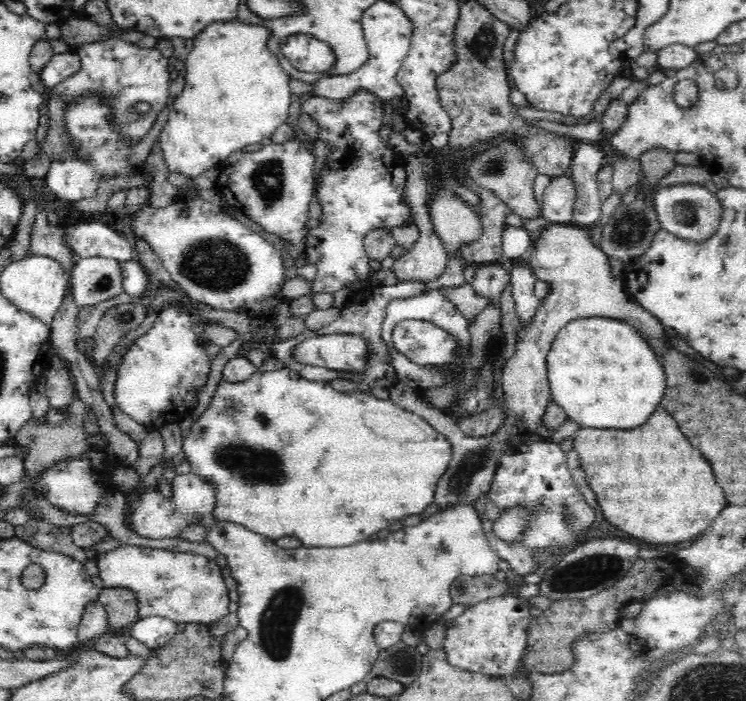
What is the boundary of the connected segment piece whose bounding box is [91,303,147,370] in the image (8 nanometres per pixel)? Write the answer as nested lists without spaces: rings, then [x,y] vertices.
[[[139,303],[112,306],[101,317],[93,336],[94,354],[92,364],[100,370],[114,346],[132,330],[136,330],[147,315],[147,308]]]

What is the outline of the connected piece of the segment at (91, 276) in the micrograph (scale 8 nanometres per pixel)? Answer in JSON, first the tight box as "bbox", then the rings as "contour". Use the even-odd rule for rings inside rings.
{"bbox":[69,256,124,307],"contour":[[[77,256],[75,267],[70,272],[69,284],[75,304],[79,307],[94,306],[98,303],[110,300],[124,292],[122,284],[122,269],[120,261],[100,256],[80,257]]]}

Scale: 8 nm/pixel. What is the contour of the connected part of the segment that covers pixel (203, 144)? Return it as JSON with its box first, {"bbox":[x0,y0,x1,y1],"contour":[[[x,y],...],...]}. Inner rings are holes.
{"bbox":[158,18,292,180],"contour":[[[233,18],[232,20],[219,20],[210,23],[206,26],[206,28],[202,29],[202,32],[199,32],[193,38],[193,48],[189,52],[184,63],[180,66],[180,69],[185,75],[184,90],[180,96],[177,96],[174,99],[173,109],[169,112],[168,121],[159,135],[158,143],[163,152],[163,160],[165,161],[170,173],[174,172],[186,174],[193,180],[197,176],[200,176],[203,172],[210,170],[210,168],[223,164],[226,158],[228,158],[230,154],[233,154],[234,151],[242,150],[242,148],[246,148],[248,144],[258,144],[258,142],[262,142],[264,138],[270,139],[276,128],[287,122],[288,106],[290,106],[290,96],[292,96],[289,85],[291,76],[288,75],[288,73],[286,73],[286,71],[282,68],[279,60],[276,58],[276,55],[268,49],[267,42],[270,33],[270,30],[264,28],[263,26],[242,23],[242,21],[237,18]]]}

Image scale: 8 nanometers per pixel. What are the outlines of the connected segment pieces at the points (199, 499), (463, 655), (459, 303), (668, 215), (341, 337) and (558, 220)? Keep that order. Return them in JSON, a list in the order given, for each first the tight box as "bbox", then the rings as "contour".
[{"bbox":[125,474,216,538],"contour":[[[177,474],[171,481],[171,499],[163,496],[158,489],[145,491],[140,495],[136,488],[126,494],[131,508],[131,517],[125,523],[129,529],[144,538],[176,538],[188,526],[200,522],[204,514],[212,513],[216,506],[216,487],[204,477],[188,474]]]},{"bbox":[444,594,533,678],"contour":[[[503,594],[486,598],[452,620],[446,630],[444,650],[449,664],[461,670],[503,678],[515,674],[528,647],[528,626],[533,617],[526,598]]]},{"bbox":[439,283,492,323],"contour":[[[470,283],[455,287],[440,287],[439,291],[446,296],[448,301],[456,304],[458,311],[464,315],[464,318],[470,323],[476,314],[483,312],[489,305],[492,305],[484,296],[478,296]]]},{"bbox":[654,184,724,243],"contour":[[[676,184],[661,188],[654,197],[654,205],[662,229],[692,243],[702,243],[714,236],[724,212],[717,194],[700,184]]]},{"bbox":[294,334,370,374],"contour":[[[331,334],[314,336],[294,348],[294,359],[313,367],[362,374],[370,358],[370,347],[360,335]]]},{"bbox":[542,174,577,224],"contour":[[[569,174],[552,177],[544,192],[542,215],[551,224],[572,224],[577,193]]]}]

